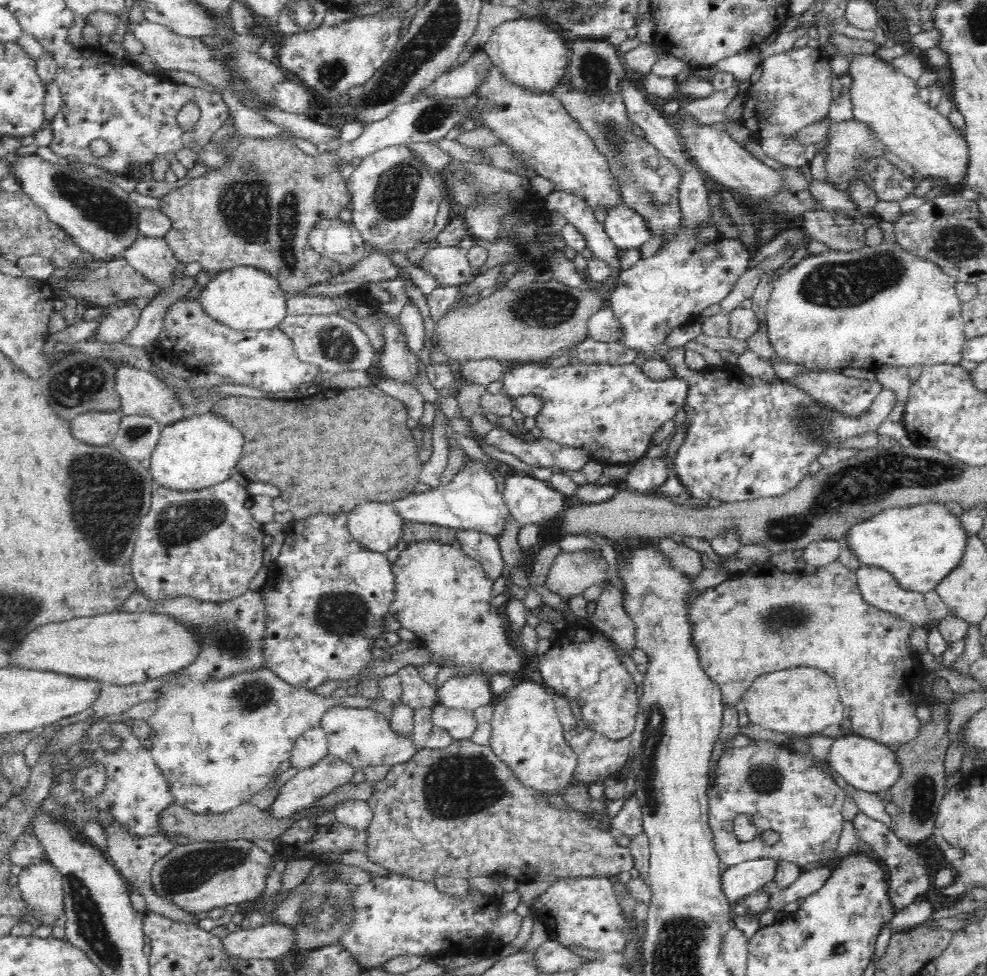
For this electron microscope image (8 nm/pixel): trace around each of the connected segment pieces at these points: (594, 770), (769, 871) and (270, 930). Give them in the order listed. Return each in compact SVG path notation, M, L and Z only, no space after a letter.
M590 728L565 732L566 740L578 755L575 780L579 784L599 783L614 775L628 762L631 740L614 741Z
M759 858L728 867L722 874L724 895L732 905L742 903L746 896L774 882L778 866L774 858Z
M271 922L228 934L223 944L234 958L276 959L297 948L296 934L287 924Z

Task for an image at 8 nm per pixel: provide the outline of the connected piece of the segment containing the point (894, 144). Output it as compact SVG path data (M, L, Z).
M874 54L857 56L848 71L853 78L850 92L854 119L868 125L874 137L892 154L909 162L914 172L947 180L946 186L959 192L964 187L969 167L969 146L963 128L956 128L937 108L922 102L913 78Z

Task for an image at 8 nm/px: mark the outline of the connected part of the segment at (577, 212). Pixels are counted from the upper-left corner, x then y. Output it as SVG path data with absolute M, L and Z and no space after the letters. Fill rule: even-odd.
M553 191L545 202L547 210L563 215L567 222L573 224L584 236L588 248L597 259L608 263L608 266L618 274L620 258L618 247L605 231L604 225L594 216L594 209L586 205L586 201L574 194Z

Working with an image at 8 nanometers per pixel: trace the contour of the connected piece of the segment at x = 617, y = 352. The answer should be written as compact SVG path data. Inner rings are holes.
M590 336L568 349L568 353L571 355L571 364L576 362L628 364L634 362L636 357L643 355L639 348L631 348L623 342L598 342Z

